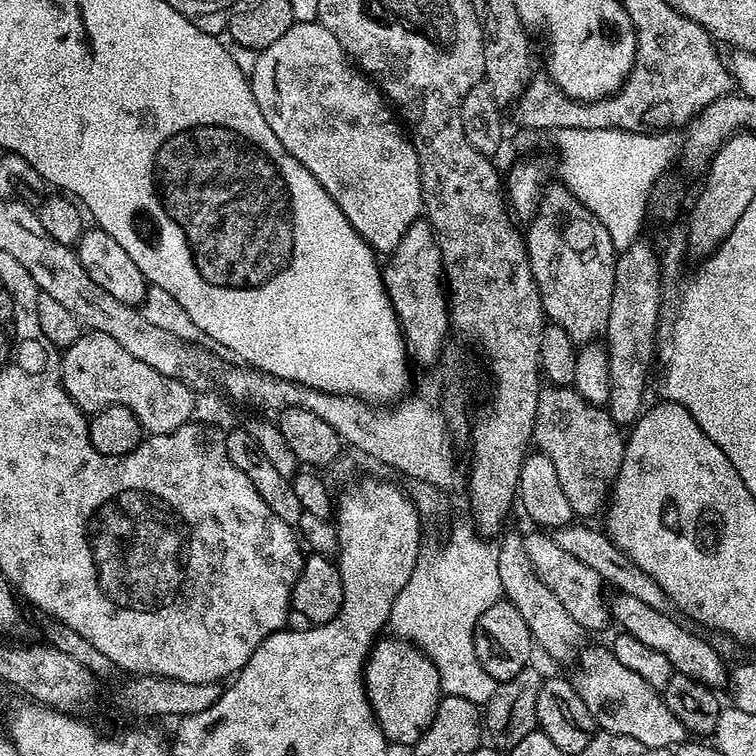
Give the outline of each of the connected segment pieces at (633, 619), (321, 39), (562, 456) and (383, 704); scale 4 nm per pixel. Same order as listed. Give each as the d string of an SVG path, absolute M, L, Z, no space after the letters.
M623 594L613 595L610 600L611 617L621 624L623 631L627 635L638 638L638 642L642 642L645 646L650 646L654 650L658 650L658 654L670 658L670 666L673 673L685 676L686 678L694 678L701 680L703 684L707 684L709 688L719 689L719 684L726 680L726 668L724 672L724 664L720 661L720 656L699 636L699 631L693 630L691 627L683 628L679 624L679 619L671 620L661 609L654 604L642 602L642 598L634 598L633 596L625 596Z
M293 22L274 46L266 46L259 53L250 79L264 124L274 130L278 142L282 142L290 155L298 158L298 162L318 178L342 214L346 214L350 226L354 226L370 247L380 254L395 252L398 242L402 242L402 234L406 234L422 212L418 154L384 93L353 63L338 38L319 22Z
M571 386L541 387L532 438L538 451L554 462L558 482L562 482L566 498L570 498L573 513L588 518L584 516L594 515L599 508L601 511L624 461L626 443L621 425L613 422L607 410L582 398Z
M399 638L391 639L381 639L369 652L364 666L364 689L368 692L372 713L375 714L386 739L393 745L411 746L418 742L418 738L422 738L422 734L430 726L430 722L434 722L434 714L442 699L440 675L428 656L419 649L413 648L411 644Z

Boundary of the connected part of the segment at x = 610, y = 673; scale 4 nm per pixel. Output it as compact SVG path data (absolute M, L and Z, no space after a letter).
M611 647L586 649L580 656L580 669L571 673L570 679L582 702L586 702L586 710L596 719L597 729L629 736L647 748L666 748L685 742L682 722L670 714L663 695L646 686L638 674L626 670L626 666L614 658Z

